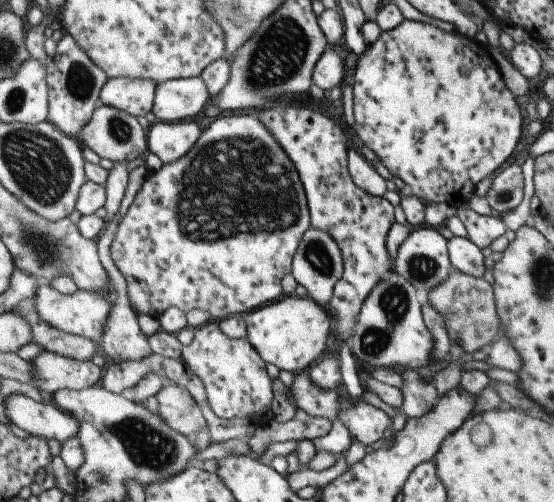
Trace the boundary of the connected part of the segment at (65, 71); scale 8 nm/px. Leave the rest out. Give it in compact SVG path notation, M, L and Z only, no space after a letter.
M64 33L63 39L58 43L56 56L50 58L46 68L46 74L48 74L46 80L50 88L48 122L65 134L80 137L80 132L84 130L84 126L88 126L88 122L94 116L94 110L100 105L102 88L111 78L108 78L108 74L92 62L92 58L84 54L82 48L76 46L76 42L68 33Z

